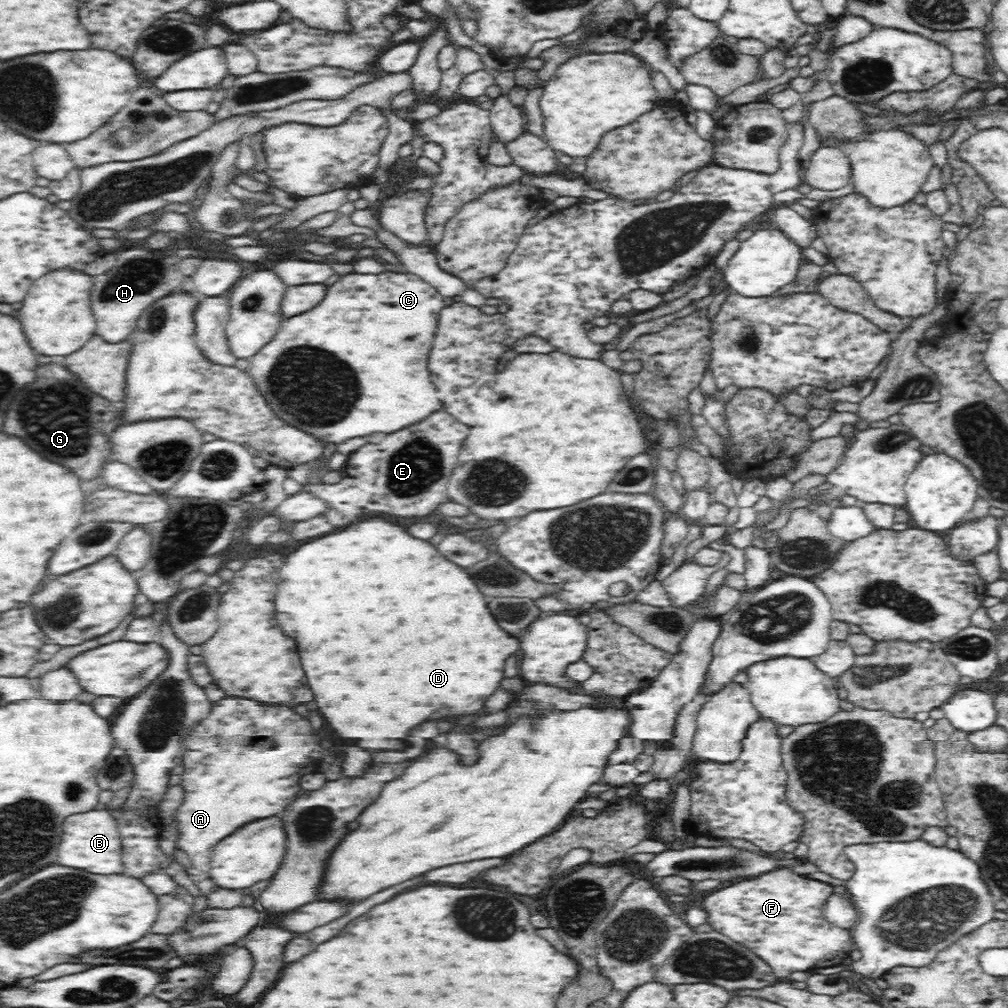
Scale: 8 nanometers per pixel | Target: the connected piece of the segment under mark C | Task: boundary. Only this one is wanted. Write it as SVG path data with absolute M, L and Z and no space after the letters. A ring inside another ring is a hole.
M394 270L382 274L353 272L339 280L326 290L318 306L296 318L285 318L272 342L248 359L248 372L272 412L290 427L308 432L308 436L312 434L323 447L374 432L390 434L422 422L440 410L428 372L428 354L438 326L438 314L445 307L443 296L418 276ZM304 358L310 358L310 366Z

